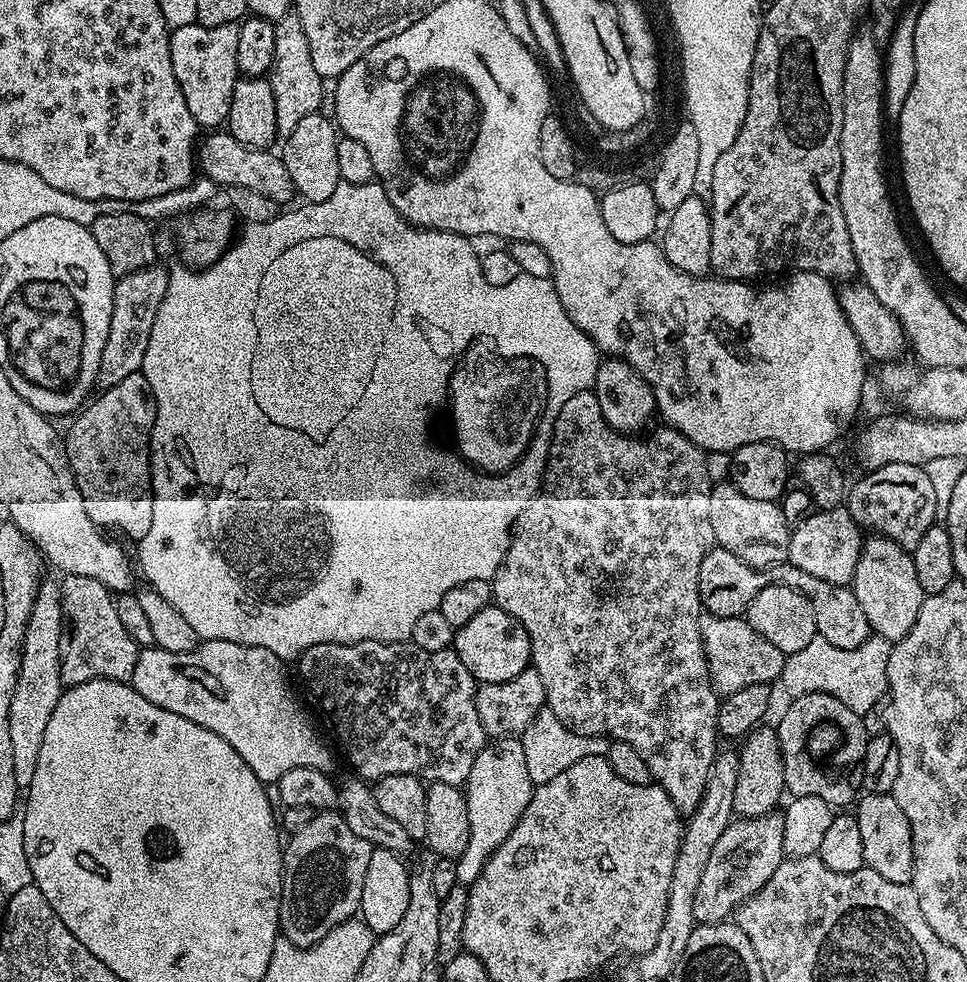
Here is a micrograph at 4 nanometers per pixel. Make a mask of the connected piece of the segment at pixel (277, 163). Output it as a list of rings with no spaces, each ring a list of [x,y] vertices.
[[[216,130],[205,135],[198,148],[198,168],[205,172],[216,184],[224,184],[228,188],[246,186],[265,198],[270,198],[275,204],[288,206],[293,203],[292,196],[296,192],[294,182],[290,180],[290,170],[286,170],[283,159],[275,156],[275,151],[267,148],[251,148],[235,140],[226,130]]]

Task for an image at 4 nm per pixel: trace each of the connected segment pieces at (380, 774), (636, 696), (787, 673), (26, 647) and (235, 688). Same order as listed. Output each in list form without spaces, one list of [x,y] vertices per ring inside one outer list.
[[[363,640],[353,644],[319,644],[310,646],[298,658],[300,664],[300,680],[304,683],[306,691],[312,695],[314,703],[320,707],[320,712],[332,723],[336,731],[335,743],[344,747],[344,756],[352,763],[352,768],[357,777],[365,782],[375,782],[386,778],[390,774],[410,774],[419,776],[425,782],[446,782],[447,784],[463,785],[470,774],[470,766],[474,766],[474,758],[482,754],[486,743],[486,733],[482,722],[478,718],[476,705],[476,689],[478,682],[462,666],[462,658],[454,650],[446,652],[427,652],[411,642],[389,642],[386,640]]]
[[[595,391],[579,392],[574,394],[574,398],[566,401],[566,406],[558,410],[558,418],[554,418],[542,487],[534,498],[530,498],[526,510],[518,514],[512,527],[512,541],[506,550],[506,558],[498,566],[490,583],[495,607],[506,610],[506,614],[518,618],[530,637],[530,664],[535,668],[538,678],[542,678],[547,711],[552,712],[558,718],[558,722],[562,722],[578,734],[607,736],[634,746],[634,750],[642,754],[646,766],[650,766],[653,781],[659,784],[662,790],[666,790],[666,794],[670,794],[670,802],[674,802],[681,817],[687,818],[702,802],[710,770],[718,755],[716,715],[720,712],[721,697],[708,672],[704,639],[700,633],[702,558],[716,544],[714,529],[710,527],[708,497],[708,493],[712,491],[713,481],[709,480],[706,474],[708,465],[704,449],[690,442],[690,438],[686,438],[678,430],[667,426],[660,426],[657,432],[651,432],[643,438],[637,438],[632,434],[614,431],[606,422],[606,418],[602,418]]]
[[[817,634],[805,649],[785,657],[780,684],[790,694],[789,697],[795,698],[806,693],[830,694],[863,716],[877,707],[887,693],[891,645],[891,641],[874,634],[862,646],[854,650],[842,650]]]
[[[41,583],[34,598],[30,622],[26,626],[18,682],[14,686],[14,698],[10,698],[10,743],[14,753],[14,782],[20,790],[28,789],[34,778],[34,770],[38,770],[38,750],[42,750],[42,738],[46,735],[46,725],[50,722],[50,714],[54,714],[54,706],[58,706],[58,698],[62,691],[60,641],[64,639],[65,631],[64,609],[60,606],[60,584]]]
[[[205,640],[188,652],[141,647],[130,683],[142,698],[146,698],[146,702],[154,702],[154,706],[162,706],[162,710],[170,710],[170,714],[182,714],[182,718],[190,718],[190,722],[198,722],[198,726],[206,726],[206,730],[226,738],[226,742],[242,754],[242,762],[246,762],[246,766],[250,766],[250,770],[254,770],[267,786],[276,783],[290,770],[313,768],[319,772],[333,771],[333,745],[324,741],[303,702],[288,692],[288,672],[284,668],[287,668],[285,661],[265,648],[225,640]]]

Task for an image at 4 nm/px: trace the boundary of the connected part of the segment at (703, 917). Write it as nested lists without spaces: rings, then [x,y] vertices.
[[[779,811],[761,816],[740,818],[735,821],[710,850],[706,870],[702,870],[702,882],[698,882],[694,898],[693,918],[696,924],[722,924],[737,911],[741,904],[766,882],[770,882],[774,870],[786,859],[783,848],[783,815]]]

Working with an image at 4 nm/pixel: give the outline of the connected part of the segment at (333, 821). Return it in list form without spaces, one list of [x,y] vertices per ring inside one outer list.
[[[320,810],[312,817],[303,830],[291,833],[283,845],[284,881],[282,882],[282,902],[280,903],[280,932],[283,939],[299,948],[309,948],[317,944],[334,926],[344,920],[353,919],[360,911],[362,882],[366,882],[366,866],[370,866],[372,844],[366,838],[358,838],[344,817],[336,810]]]

